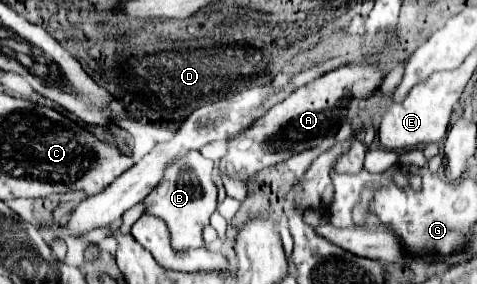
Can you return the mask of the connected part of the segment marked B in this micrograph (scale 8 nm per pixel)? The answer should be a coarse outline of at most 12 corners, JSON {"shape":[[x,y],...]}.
{"shape":[[191,151],[145,199],[177,253],[205,247],[213,161]]}

